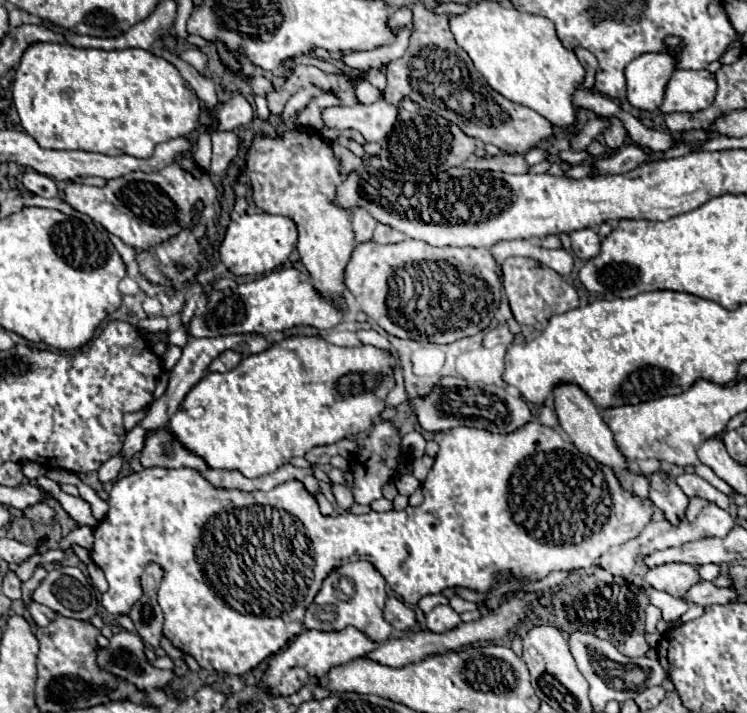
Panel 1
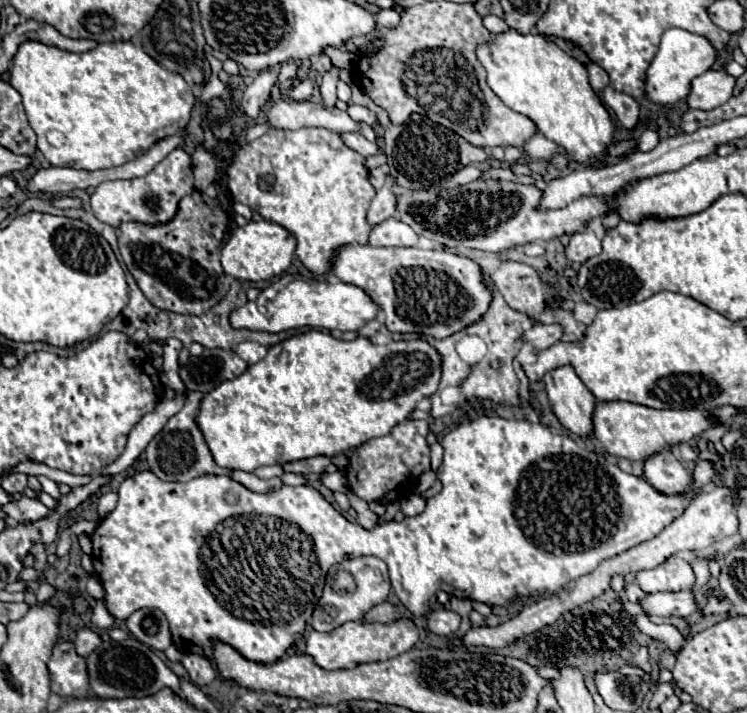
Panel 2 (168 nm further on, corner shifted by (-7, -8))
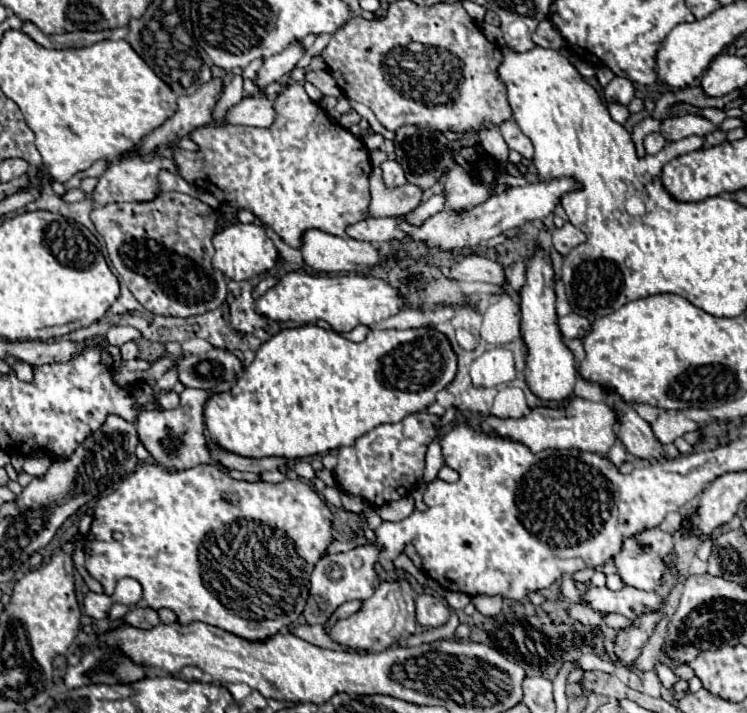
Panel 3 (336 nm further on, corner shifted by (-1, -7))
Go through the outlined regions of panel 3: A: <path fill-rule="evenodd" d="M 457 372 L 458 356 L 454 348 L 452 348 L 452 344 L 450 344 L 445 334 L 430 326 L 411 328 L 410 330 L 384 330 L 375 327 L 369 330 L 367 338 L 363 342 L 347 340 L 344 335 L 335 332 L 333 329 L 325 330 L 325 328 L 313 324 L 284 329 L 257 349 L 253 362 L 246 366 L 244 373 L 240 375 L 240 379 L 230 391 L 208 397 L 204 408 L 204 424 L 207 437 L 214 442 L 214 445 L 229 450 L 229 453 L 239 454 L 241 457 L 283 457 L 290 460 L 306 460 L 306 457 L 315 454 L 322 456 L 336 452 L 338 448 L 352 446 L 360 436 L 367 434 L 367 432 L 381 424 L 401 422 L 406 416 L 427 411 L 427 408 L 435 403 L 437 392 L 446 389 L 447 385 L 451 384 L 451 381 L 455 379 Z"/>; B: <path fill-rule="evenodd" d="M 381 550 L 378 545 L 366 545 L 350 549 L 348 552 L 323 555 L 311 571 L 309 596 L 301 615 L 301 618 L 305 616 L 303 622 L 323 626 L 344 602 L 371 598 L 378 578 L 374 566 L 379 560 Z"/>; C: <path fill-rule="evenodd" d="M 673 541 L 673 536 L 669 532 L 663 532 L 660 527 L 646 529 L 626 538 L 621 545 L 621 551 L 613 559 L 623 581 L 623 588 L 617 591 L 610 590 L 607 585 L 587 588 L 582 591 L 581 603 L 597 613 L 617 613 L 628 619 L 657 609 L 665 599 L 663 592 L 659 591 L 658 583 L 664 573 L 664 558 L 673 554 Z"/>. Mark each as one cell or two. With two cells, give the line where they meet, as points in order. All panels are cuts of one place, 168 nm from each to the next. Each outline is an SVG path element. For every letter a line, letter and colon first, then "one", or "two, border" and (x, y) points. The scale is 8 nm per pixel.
A: one
B: one
C: two, border (624, 585), (630, 585), (645, 591), (658, 591)

